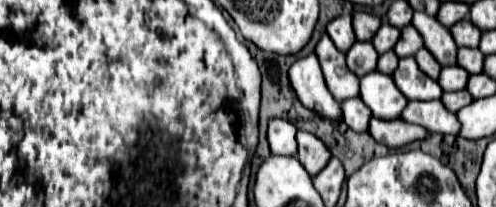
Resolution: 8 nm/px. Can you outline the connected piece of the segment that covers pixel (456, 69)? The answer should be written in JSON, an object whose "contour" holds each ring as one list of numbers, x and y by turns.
{"contour":[[449,65,449,67,441,69,441,75,437,81,443,91,461,91,461,89,465,89,467,79,469,79,469,73,463,67]]}

